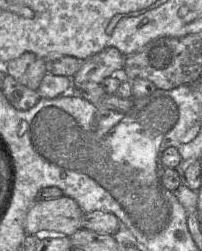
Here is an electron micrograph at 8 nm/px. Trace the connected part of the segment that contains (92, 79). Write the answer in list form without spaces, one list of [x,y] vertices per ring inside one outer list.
[[[107,47],[87,58],[72,77],[72,89],[81,89],[88,83],[100,84],[107,77],[122,74],[125,57],[118,49]]]

